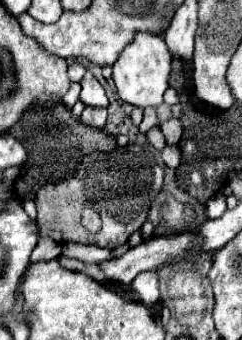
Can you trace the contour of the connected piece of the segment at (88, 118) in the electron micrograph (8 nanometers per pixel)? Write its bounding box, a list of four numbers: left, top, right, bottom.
[81,108,107,130]

